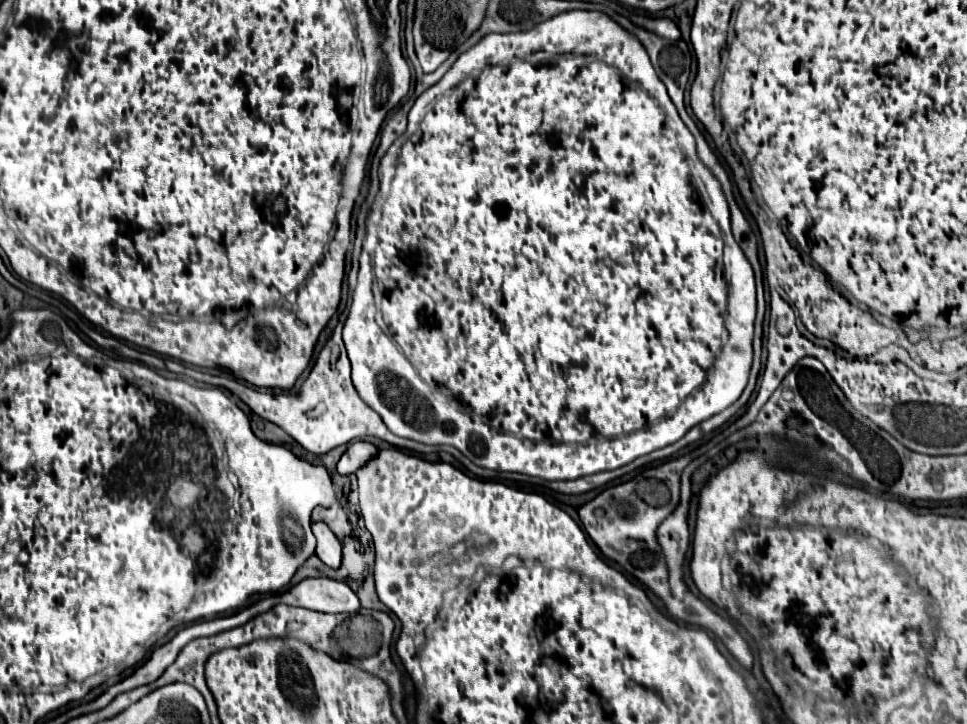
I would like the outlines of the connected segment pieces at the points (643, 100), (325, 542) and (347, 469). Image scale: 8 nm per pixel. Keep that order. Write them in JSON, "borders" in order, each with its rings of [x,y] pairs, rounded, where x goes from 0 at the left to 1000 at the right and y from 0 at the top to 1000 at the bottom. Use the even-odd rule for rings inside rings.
{"borders":[[[[590,14],[590,17],[582,17],[582,19],[572,22],[570,28],[564,28],[562,33],[555,33],[553,39],[549,39],[545,44],[499,50],[491,64],[487,64],[483,72],[479,72],[471,83],[471,88],[464,94],[464,99],[450,119],[446,119],[444,124],[440,124],[431,135],[431,141],[428,142],[422,156],[420,181],[413,188],[413,193],[394,218],[392,251],[392,265],[377,308],[373,370],[370,374],[369,394],[365,405],[365,423],[361,428],[361,436],[359,436],[357,453],[355,453],[355,472],[359,478],[359,489],[361,489],[361,497],[363,497],[363,506],[365,506],[365,514],[363,514],[365,533],[369,536],[371,547],[396,577],[398,588],[406,599],[411,599],[415,605],[435,610],[435,613],[471,616],[489,641],[493,641],[497,646],[504,646],[504,649],[537,652],[537,655],[555,657],[555,660],[562,660],[562,663],[595,663],[595,660],[601,660],[601,657],[611,657],[611,655],[617,655],[617,652],[636,649],[640,644],[646,644],[646,641],[655,638],[661,630],[667,630],[675,622],[681,622],[681,619],[688,619],[688,616],[700,610],[717,588],[721,588],[721,586],[733,580],[735,575],[748,569],[750,564],[754,564],[766,547],[766,541],[770,539],[772,522],[775,522],[775,508],[777,508],[777,494],[779,494],[777,470],[780,465],[781,446],[781,381],[779,381],[779,370],[777,370],[775,359],[768,354],[768,345],[764,343],[764,337],[758,329],[752,273],[748,268],[748,260],[746,260],[744,249],[739,249],[739,243],[735,243],[735,235],[723,221],[723,215],[719,210],[719,191],[715,188],[713,177],[706,171],[698,146],[694,144],[692,130],[688,124],[688,116],[679,108],[667,66],[663,64],[663,58],[657,50],[653,50],[648,41],[644,41],[638,30],[634,30],[624,17]],[[557,69],[566,69],[570,75],[576,75],[572,80],[572,88],[570,86],[553,86],[553,83],[545,86],[545,83],[541,83],[543,77],[547,77],[551,72],[557,72]]],[[[326,721],[324,724],[324,738],[328,743],[328,760],[326,760],[326,765],[340,785],[351,785],[353,782],[353,749],[349,746],[349,740],[334,721]]],[[[365,610],[359,624],[353,630],[353,635],[349,638],[349,652],[355,657],[367,655],[371,646],[375,646],[382,635],[386,635],[386,630],[390,630],[390,619],[384,610]]]]}

